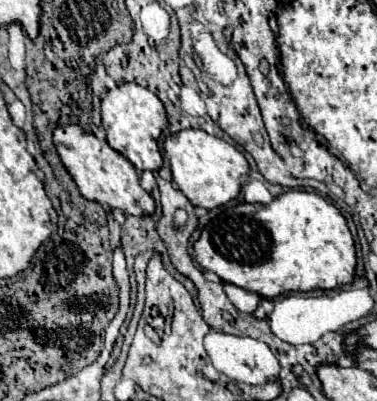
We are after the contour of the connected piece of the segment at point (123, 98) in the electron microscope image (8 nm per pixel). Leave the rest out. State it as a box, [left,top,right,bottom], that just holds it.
[100,82,168,170]

